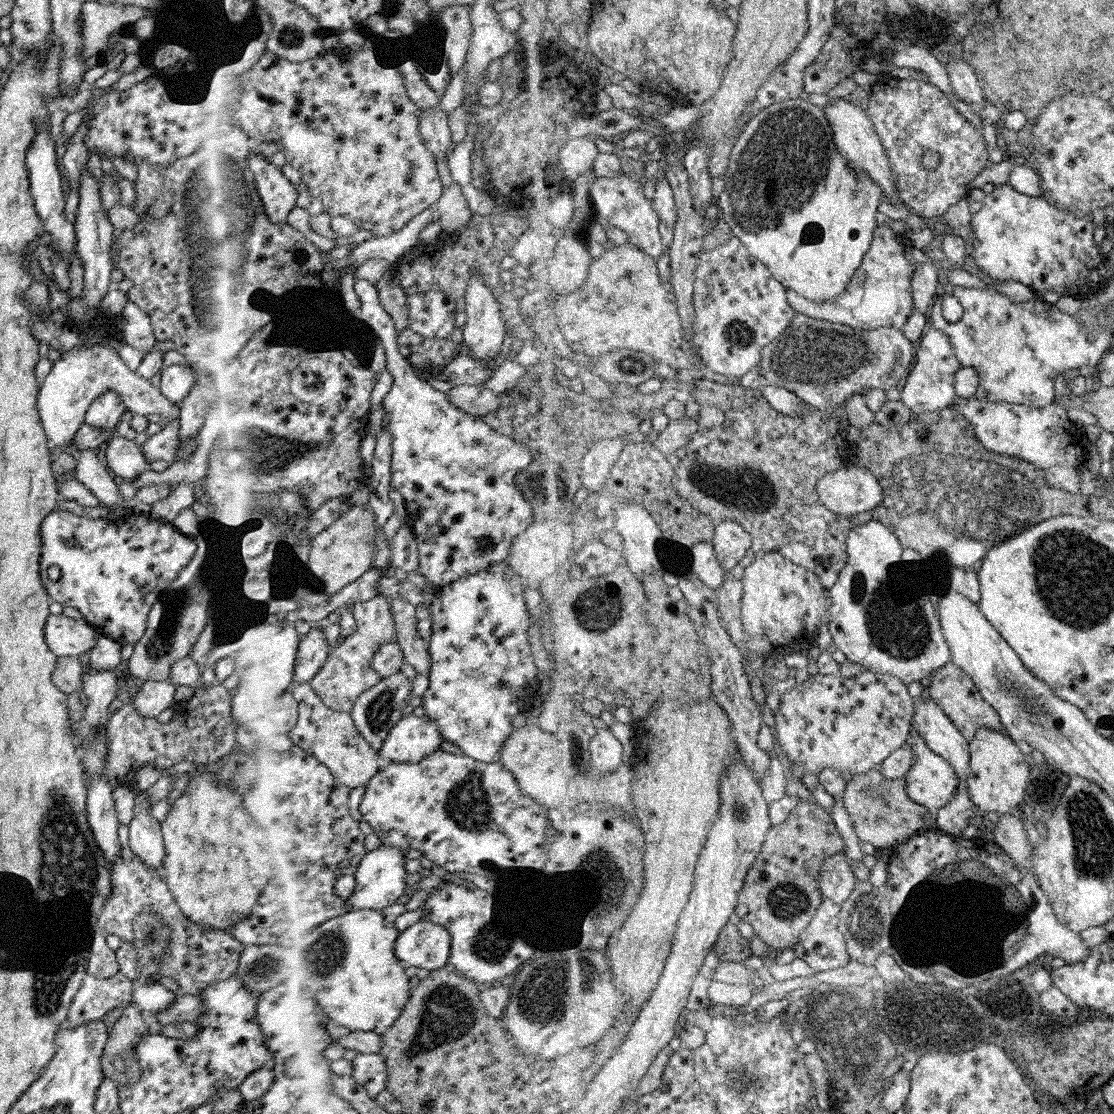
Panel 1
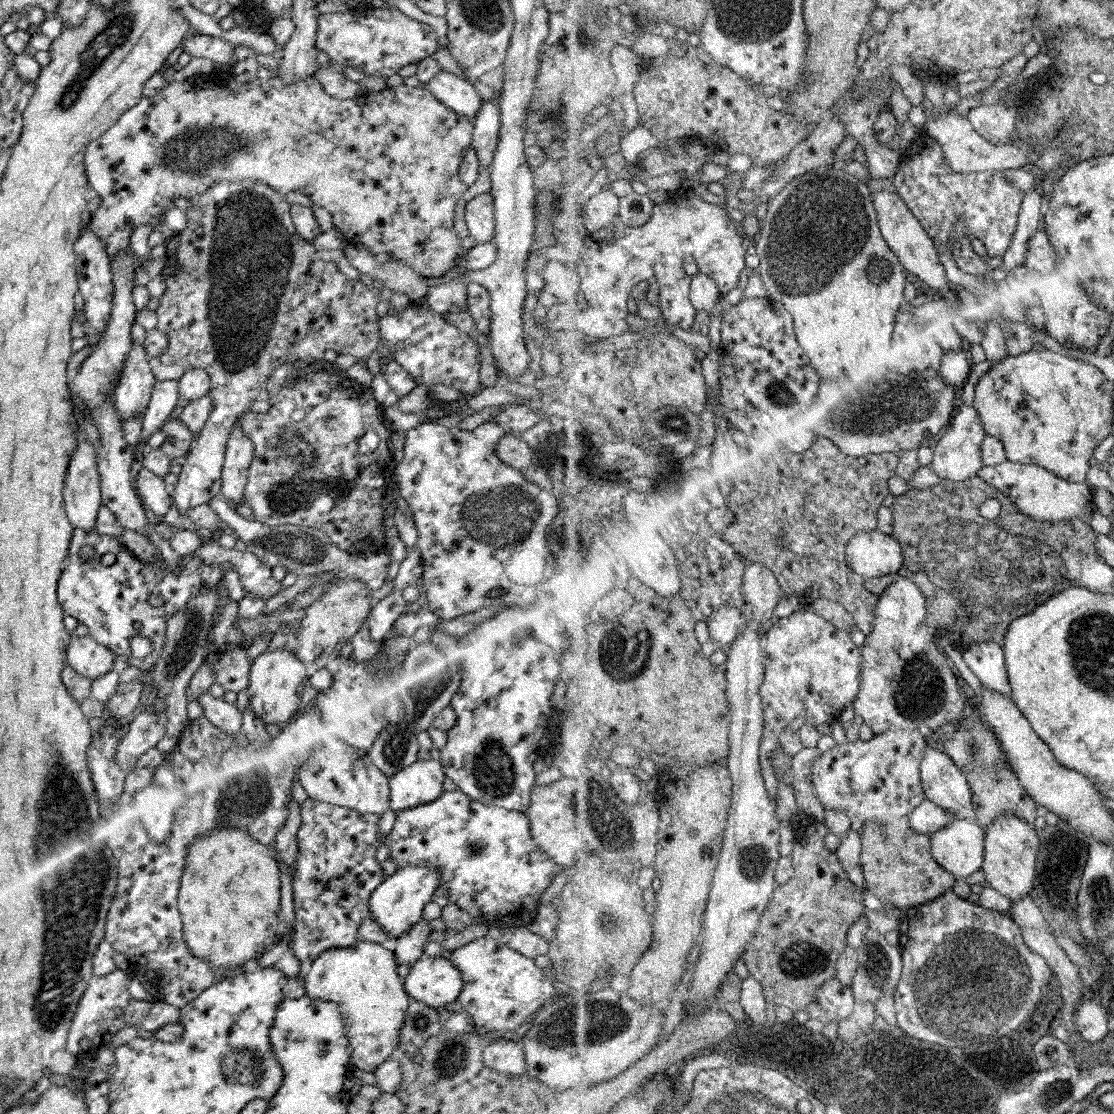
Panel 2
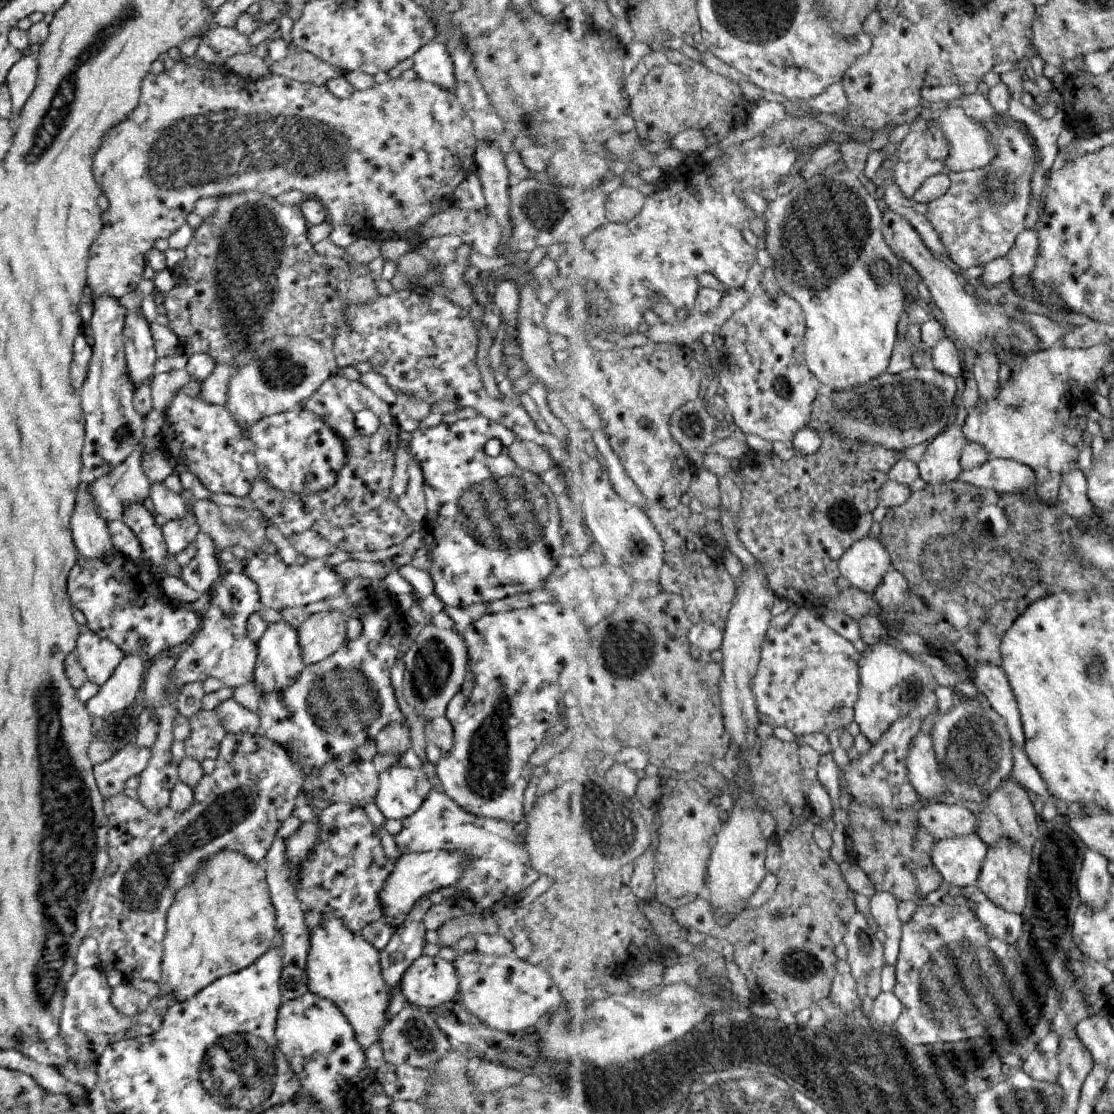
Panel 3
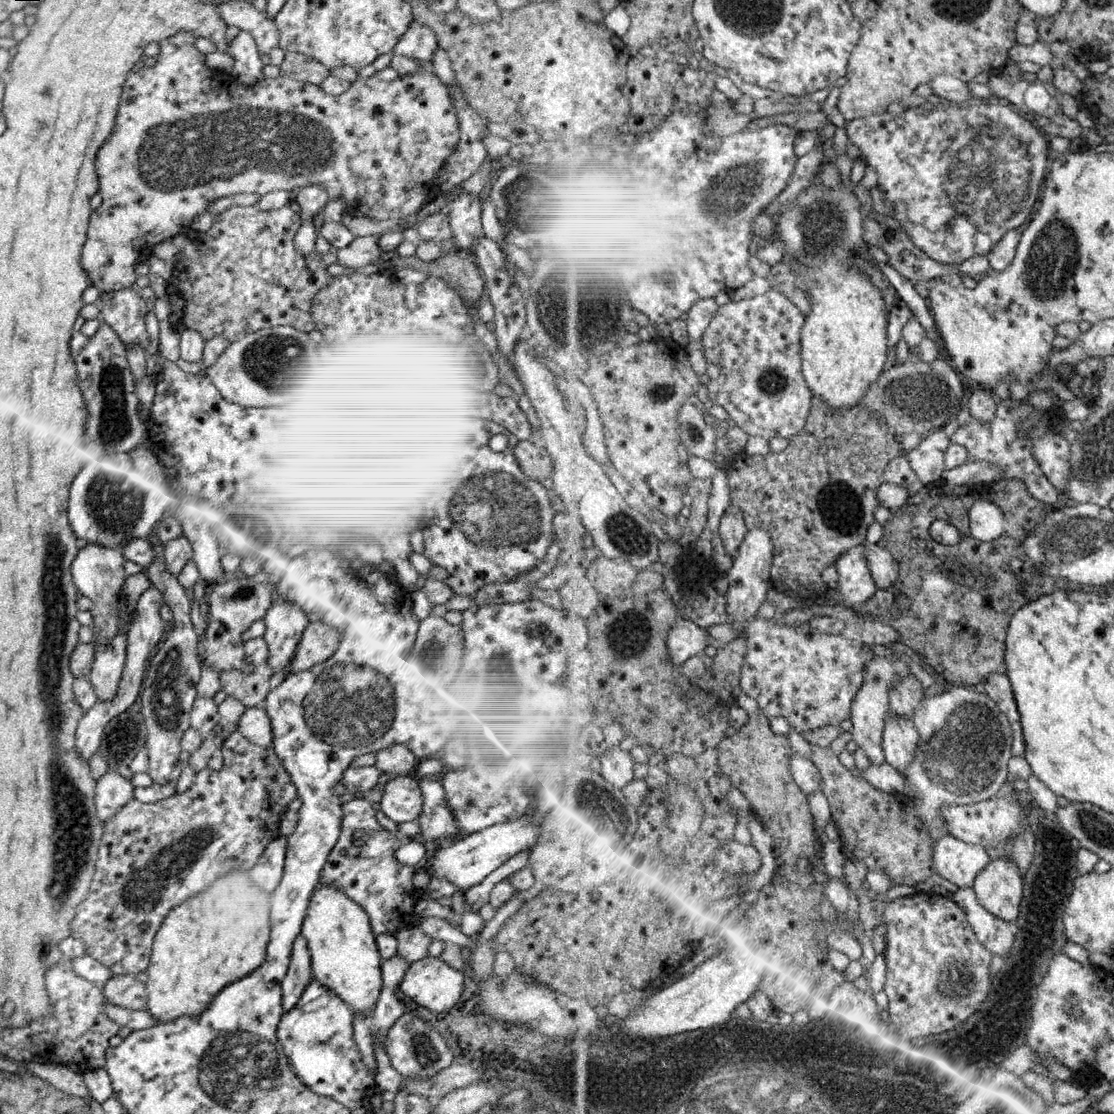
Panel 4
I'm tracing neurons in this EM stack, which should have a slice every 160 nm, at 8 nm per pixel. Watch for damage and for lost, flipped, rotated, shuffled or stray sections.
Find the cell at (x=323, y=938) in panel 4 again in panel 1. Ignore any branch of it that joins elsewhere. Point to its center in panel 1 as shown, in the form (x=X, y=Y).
(x=349, y=962)

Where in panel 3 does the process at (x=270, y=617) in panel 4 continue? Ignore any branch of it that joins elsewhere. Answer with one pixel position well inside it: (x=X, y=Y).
(x=278, y=661)

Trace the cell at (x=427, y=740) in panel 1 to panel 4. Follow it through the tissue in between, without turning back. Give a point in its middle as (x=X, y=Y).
(x=400, y=802)

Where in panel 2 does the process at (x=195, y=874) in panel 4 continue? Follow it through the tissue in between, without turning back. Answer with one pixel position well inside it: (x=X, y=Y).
(x=144, y=923)

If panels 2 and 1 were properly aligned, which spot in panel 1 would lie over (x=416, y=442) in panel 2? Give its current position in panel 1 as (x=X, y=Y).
(x=392, y=397)

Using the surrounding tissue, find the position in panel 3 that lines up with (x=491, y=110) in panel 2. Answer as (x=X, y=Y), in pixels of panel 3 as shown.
(x=496, y=107)

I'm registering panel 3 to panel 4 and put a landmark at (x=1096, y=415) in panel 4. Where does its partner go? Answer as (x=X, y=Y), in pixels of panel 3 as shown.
(x=1100, y=418)

